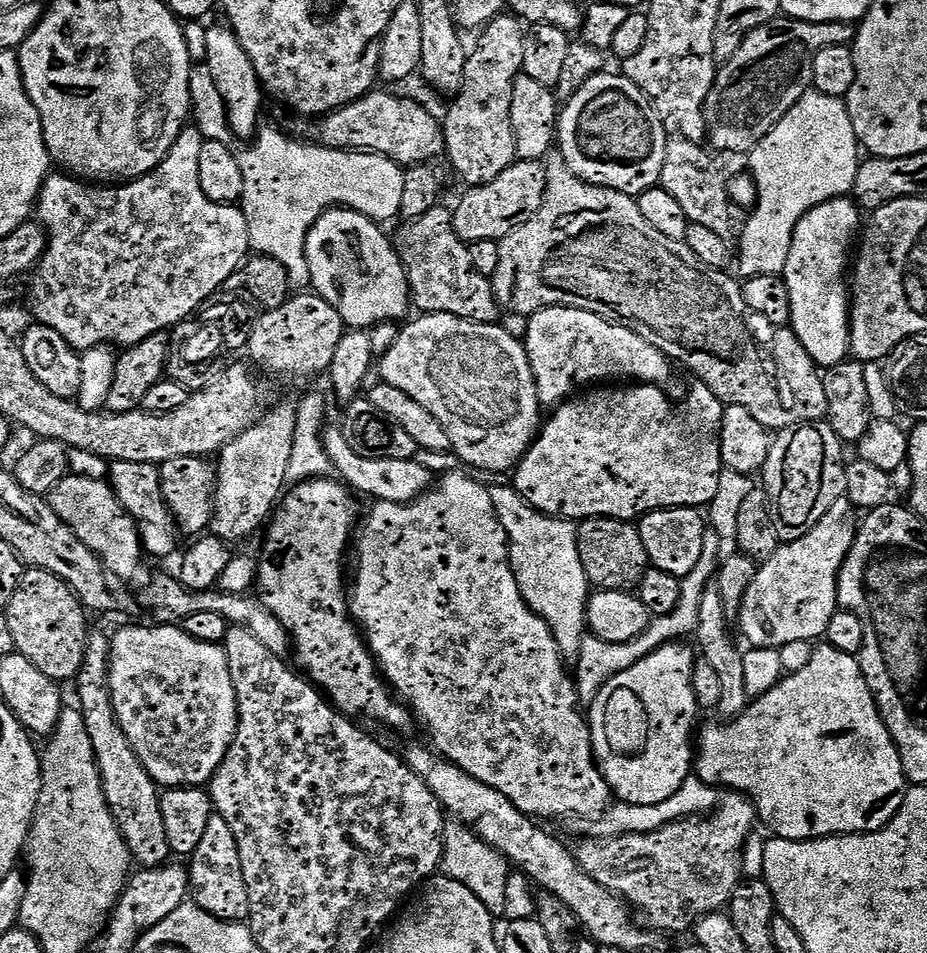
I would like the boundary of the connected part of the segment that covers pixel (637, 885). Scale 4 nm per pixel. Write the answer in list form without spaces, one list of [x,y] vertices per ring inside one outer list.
[[[729,791],[711,814],[676,820],[653,832],[587,838],[574,848],[574,855],[580,869],[590,874],[594,882],[602,882],[602,886],[617,892],[637,913],[645,912],[649,920],[647,923],[655,931],[661,934],[684,932],[706,914],[721,911],[731,901],[734,890],[742,883],[744,843],[753,835],[755,828],[752,827],[757,827],[757,824],[752,801],[740,792]]]

